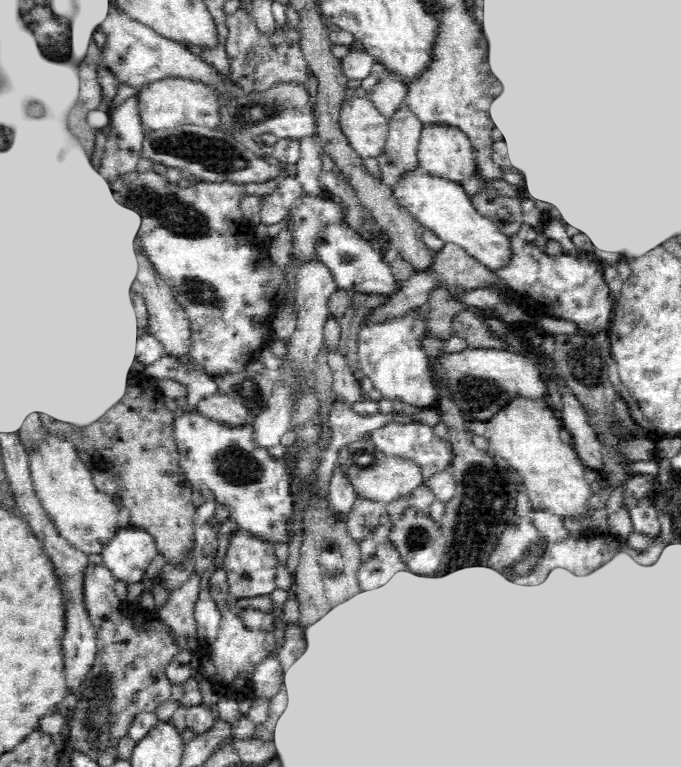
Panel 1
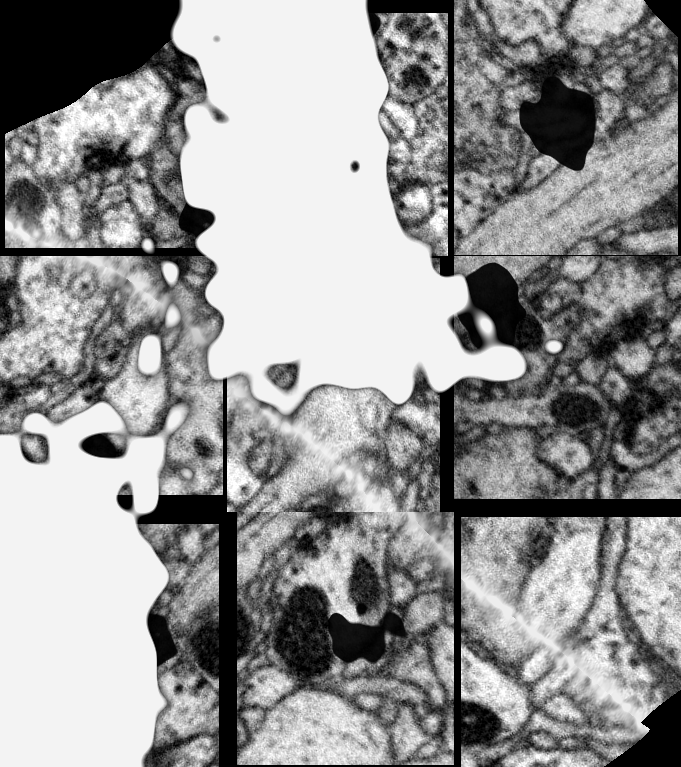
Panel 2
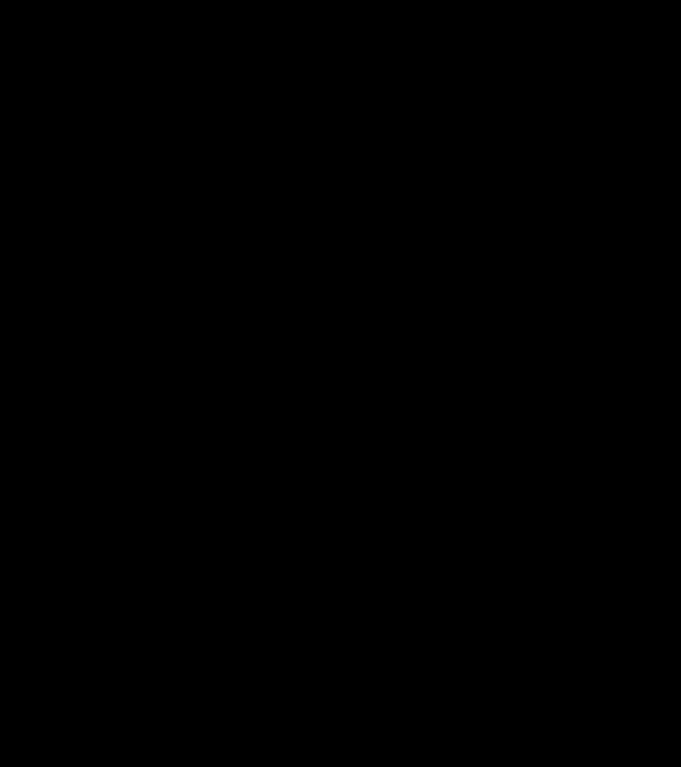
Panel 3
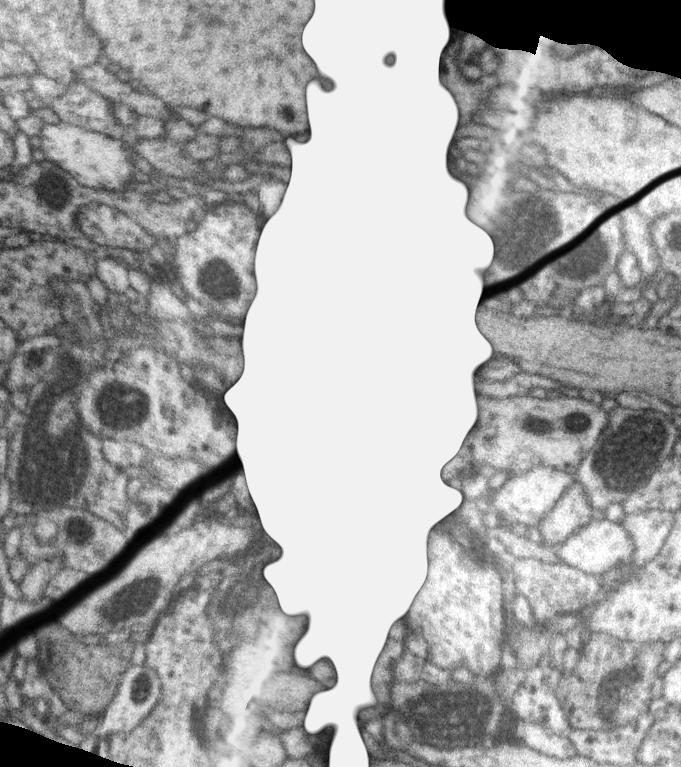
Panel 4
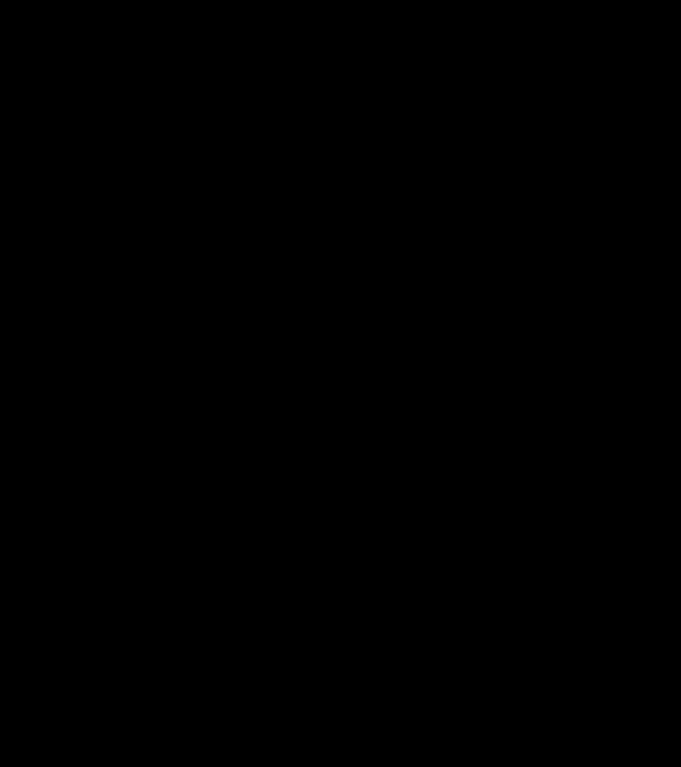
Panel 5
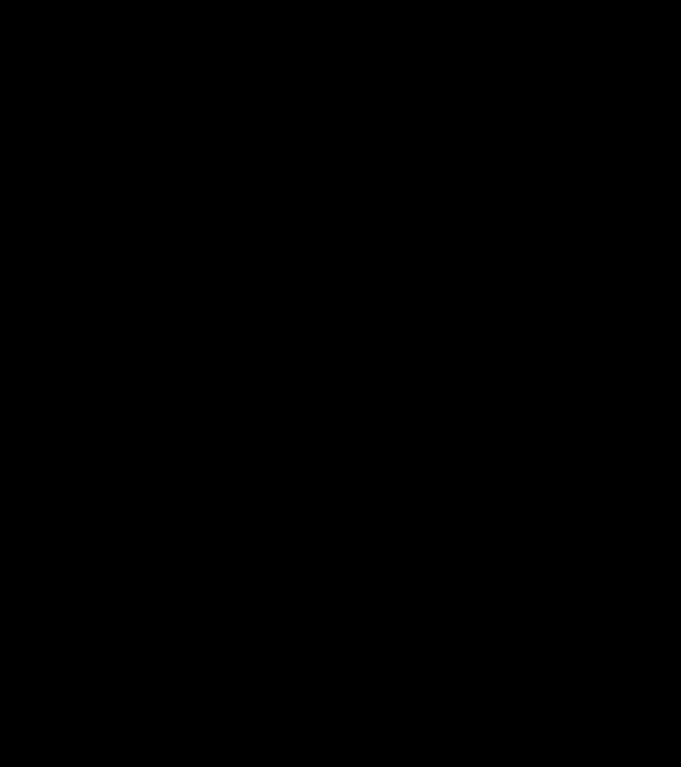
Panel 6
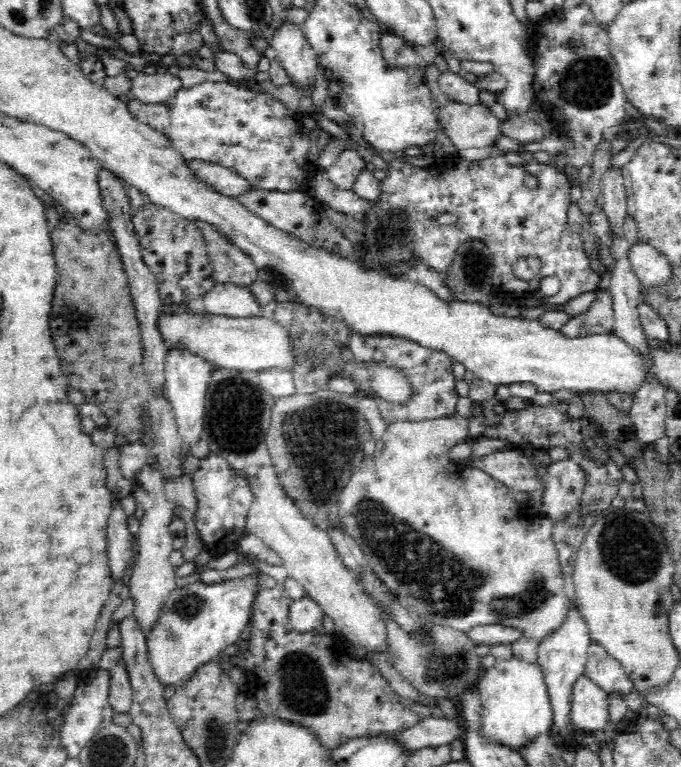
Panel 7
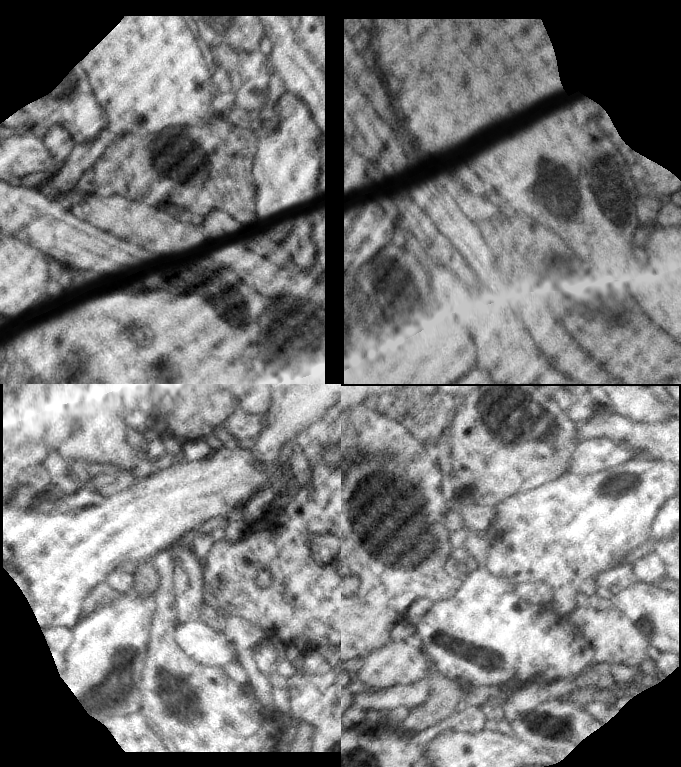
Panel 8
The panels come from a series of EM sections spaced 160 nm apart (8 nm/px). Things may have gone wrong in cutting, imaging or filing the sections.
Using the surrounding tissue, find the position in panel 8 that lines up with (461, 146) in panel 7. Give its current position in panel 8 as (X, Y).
(402, 642)

